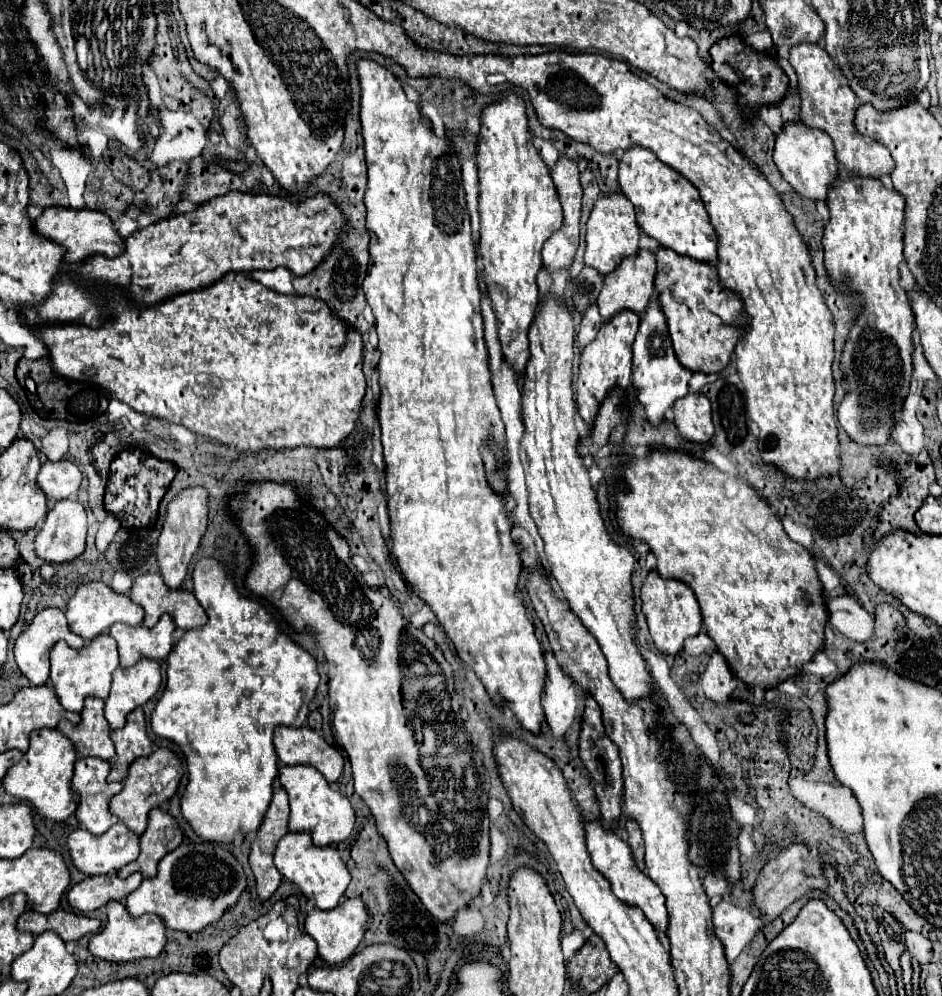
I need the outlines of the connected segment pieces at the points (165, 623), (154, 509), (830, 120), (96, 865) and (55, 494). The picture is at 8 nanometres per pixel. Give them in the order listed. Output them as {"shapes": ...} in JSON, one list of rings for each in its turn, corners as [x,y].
{"shapes":[[[[164,614],[154,628],[148,626],[126,626],[114,624],[110,628],[110,636],[118,642],[120,666],[128,668],[136,664],[140,658],[164,660],[172,650],[172,634],[176,624],[170,614]]],[[[128,448],[120,452],[110,464],[104,506],[110,514],[114,514],[122,522],[124,528],[150,528],[158,518],[160,500],[166,494],[174,476],[176,476],[174,462],[160,460],[150,452],[144,452],[138,448]]],[[[800,44],[790,50],[790,64],[796,70],[800,84],[800,100],[802,100],[800,120],[808,124],[808,128],[818,128],[832,138],[836,158],[846,168],[846,172],[850,176],[860,178],[882,178],[886,174],[892,174],[894,160],[890,152],[882,148],[882,144],[862,136],[856,130],[854,126],[856,96],[848,86],[848,80],[838,70],[838,66],[830,60],[828,52],[818,44]]],[[[118,822],[102,836],[94,836],[94,834],[86,832],[84,828],[78,828],[68,836],[68,846],[70,846],[70,856],[72,856],[74,866],[78,870],[86,872],[88,876],[96,876],[96,874],[116,872],[122,866],[134,862],[140,854],[140,836],[134,834],[130,828],[126,828],[126,824]]],[[[46,462],[38,472],[38,486],[52,500],[74,498],[78,494],[82,474],[74,462]]]]}

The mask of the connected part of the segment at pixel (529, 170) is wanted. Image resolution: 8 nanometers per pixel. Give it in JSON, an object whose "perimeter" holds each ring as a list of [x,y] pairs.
{"perimeter":[[[516,94],[490,104],[482,112],[480,136],[484,142],[478,144],[478,178],[480,178],[480,254],[484,262],[484,282],[492,300],[492,308],[498,320],[498,340],[502,354],[510,368],[524,374],[528,362],[528,330],[538,310],[538,284],[536,274],[542,268],[540,250],[542,244],[562,226],[562,206],[552,182],[550,170],[542,162],[538,150],[532,144],[528,132],[528,118],[524,112],[524,100]]]}

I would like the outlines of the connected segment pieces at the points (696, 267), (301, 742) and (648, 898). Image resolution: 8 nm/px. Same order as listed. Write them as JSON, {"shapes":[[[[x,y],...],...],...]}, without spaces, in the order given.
{"shapes":[[[[660,248],[656,260],[658,302],[664,310],[678,362],[692,372],[720,372],[730,362],[734,346],[744,334],[742,324],[748,322],[740,298],[720,286],[716,268],[708,262],[680,256],[670,248]]],[[[278,726],[274,730],[274,746],[280,762],[314,766],[328,782],[336,782],[342,774],[344,758],[338,748],[330,746],[318,732],[308,726]]],[[[586,822],[584,826],[586,826],[586,846],[588,846],[588,852],[590,852],[592,864],[610,880],[612,892],[624,904],[628,904],[632,908],[640,908],[644,912],[644,916],[650,920],[650,924],[658,932],[666,932],[666,928],[668,928],[668,912],[666,912],[666,906],[664,906],[664,896],[662,896],[660,888],[648,876],[644,876],[638,870],[628,844],[620,836],[606,832],[600,822]]]]}

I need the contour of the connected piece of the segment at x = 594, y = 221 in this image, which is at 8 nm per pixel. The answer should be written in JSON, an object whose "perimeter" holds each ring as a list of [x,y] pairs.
{"perimeter":[[[624,194],[602,196],[594,204],[592,214],[586,222],[584,264],[594,268],[600,276],[608,276],[610,272],[614,272],[614,268],[618,268],[620,260],[638,254],[638,250],[640,250],[638,238],[640,238],[640,228],[636,224],[636,216],[634,216],[634,208],[632,208],[630,200]]]}

